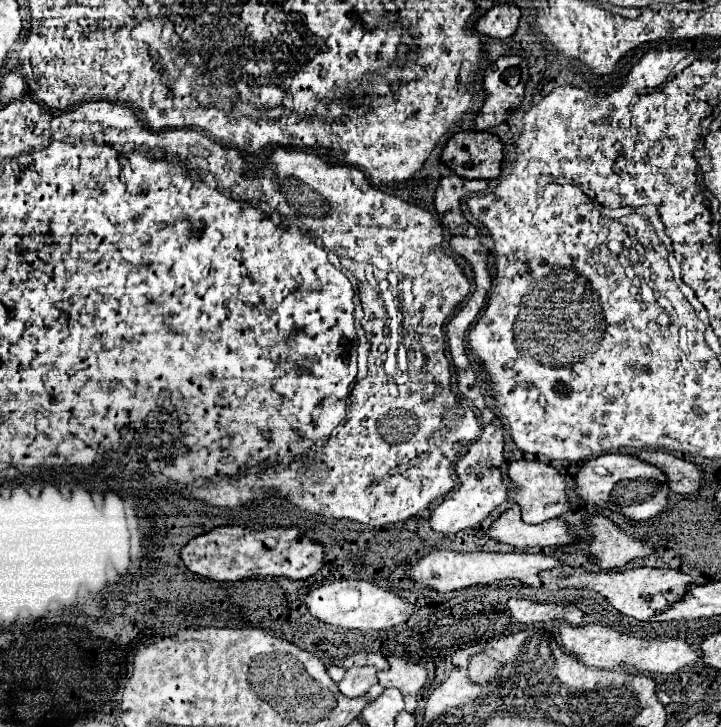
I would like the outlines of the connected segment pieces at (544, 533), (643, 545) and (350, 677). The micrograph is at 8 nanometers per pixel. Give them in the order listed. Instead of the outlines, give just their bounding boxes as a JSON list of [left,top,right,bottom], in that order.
[[488,504,576,548],[588,516,656,570],[338,666,378,698]]

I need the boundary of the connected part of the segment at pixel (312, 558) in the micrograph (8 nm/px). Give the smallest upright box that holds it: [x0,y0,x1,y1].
[180,526,324,582]

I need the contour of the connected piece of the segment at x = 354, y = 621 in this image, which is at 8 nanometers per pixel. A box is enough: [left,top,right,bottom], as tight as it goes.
[304,580,414,630]

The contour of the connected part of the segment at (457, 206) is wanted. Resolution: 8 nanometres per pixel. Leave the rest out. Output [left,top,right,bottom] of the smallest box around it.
[434,174,490,236]

